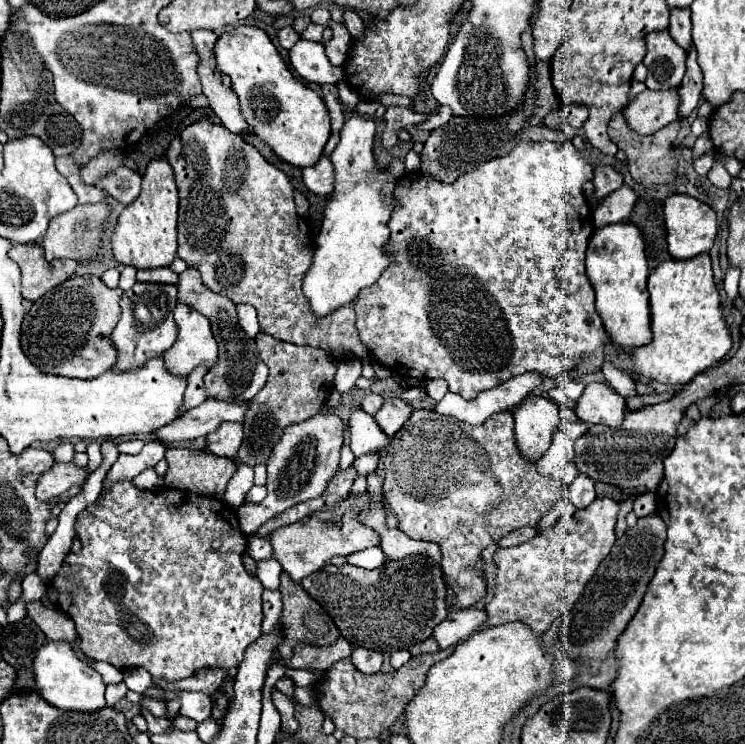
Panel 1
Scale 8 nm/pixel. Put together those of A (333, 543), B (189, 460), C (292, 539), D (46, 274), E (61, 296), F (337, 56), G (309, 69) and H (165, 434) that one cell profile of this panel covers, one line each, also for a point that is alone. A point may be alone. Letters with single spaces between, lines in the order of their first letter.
A C
B
D
E
F
G
H

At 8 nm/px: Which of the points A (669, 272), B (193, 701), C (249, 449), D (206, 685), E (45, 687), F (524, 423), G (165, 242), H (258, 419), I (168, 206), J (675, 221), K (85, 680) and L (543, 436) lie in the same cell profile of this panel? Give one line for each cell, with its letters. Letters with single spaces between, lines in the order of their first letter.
A
B
C H
D
E K
F L
G I
J

